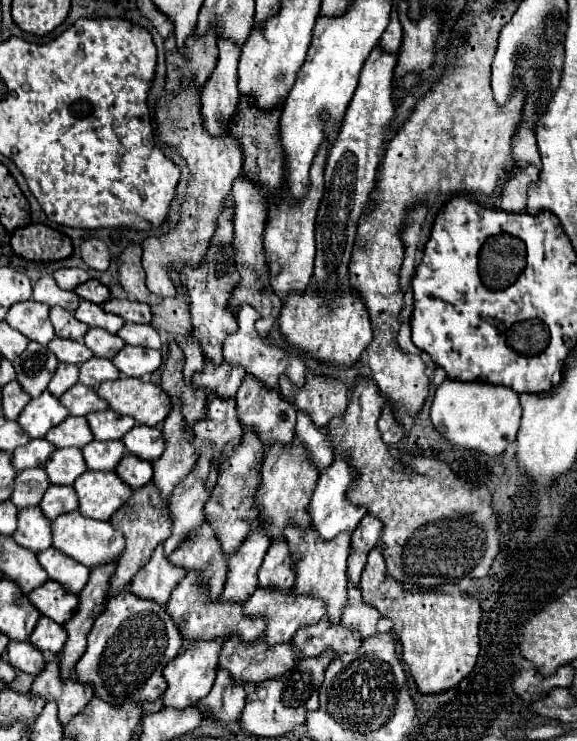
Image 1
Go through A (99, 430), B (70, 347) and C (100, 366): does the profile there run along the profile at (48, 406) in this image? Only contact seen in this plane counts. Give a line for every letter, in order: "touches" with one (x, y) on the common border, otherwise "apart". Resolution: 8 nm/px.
A: apart
B: apart
C: apart

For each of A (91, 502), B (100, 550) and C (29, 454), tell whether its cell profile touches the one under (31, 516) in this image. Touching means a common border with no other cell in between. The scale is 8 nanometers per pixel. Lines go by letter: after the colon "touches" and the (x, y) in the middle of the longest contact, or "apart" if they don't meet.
A: apart
B: touches (51, 533)
C: apart

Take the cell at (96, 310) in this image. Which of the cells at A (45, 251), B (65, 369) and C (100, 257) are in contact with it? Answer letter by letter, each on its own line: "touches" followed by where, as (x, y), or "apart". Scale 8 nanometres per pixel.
A: apart
B: apart
C: apart

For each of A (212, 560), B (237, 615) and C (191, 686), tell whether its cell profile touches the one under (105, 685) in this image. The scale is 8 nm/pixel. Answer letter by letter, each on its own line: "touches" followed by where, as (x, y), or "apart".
A: apart
B: touches (175, 625)
C: touches (164, 667)

